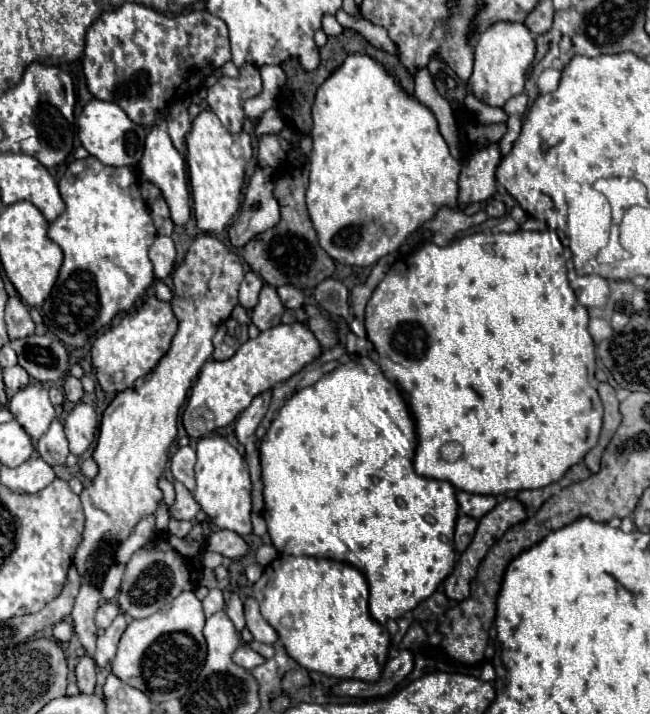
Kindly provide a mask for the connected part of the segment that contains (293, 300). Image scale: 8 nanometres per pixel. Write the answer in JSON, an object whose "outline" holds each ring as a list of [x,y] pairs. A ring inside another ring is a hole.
{"outline":[[[284,285],[278,289],[280,291],[280,299],[284,301],[286,309],[298,309],[304,305],[304,291],[292,285]]]}

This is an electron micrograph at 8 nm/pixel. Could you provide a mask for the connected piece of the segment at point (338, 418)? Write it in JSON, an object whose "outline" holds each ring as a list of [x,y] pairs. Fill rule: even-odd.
{"outline":[[[358,357],[350,359],[348,363],[340,365],[332,373],[324,375],[320,381],[314,385],[298,389],[280,409],[278,417],[272,421],[270,429],[262,437],[260,445],[260,465],[262,465],[262,483],[264,483],[264,519],[268,525],[270,539],[278,553],[288,553],[288,555],[312,555],[312,557],[326,557],[326,559],[336,559],[344,561],[352,567],[356,567],[368,581],[370,587],[370,615],[386,625],[388,619],[398,619],[406,611],[412,611],[420,601],[428,599],[436,587],[450,575],[454,567],[454,523],[458,515],[458,505],[456,505],[456,491],[448,481],[438,481],[438,479],[426,479],[414,473],[412,467],[412,457],[416,449],[416,433],[414,433],[414,421],[410,417],[410,411],[402,397],[398,395],[396,387],[384,377],[380,367],[368,359],[368,357]]]}

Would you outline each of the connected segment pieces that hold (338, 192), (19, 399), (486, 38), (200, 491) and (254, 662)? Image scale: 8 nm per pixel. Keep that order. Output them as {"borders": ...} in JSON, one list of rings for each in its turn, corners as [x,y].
{"borders":[[[[362,53],[348,55],[318,87],[312,119],[314,147],[310,153],[306,205],[316,225],[320,245],[324,245],[324,251],[334,261],[350,267],[372,267],[380,257],[396,251],[418,227],[430,221],[440,207],[456,207],[460,161],[450,155],[434,113],[410,97],[396,81],[396,75],[376,59]]],[[[30,383],[28,387],[20,389],[8,401],[8,409],[14,419],[20,421],[32,441],[38,441],[56,417],[54,405],[48,399],[48,389],[42,383]]],[[[496,21],[486,27],[476,39],[474,53],[474,73],[468,81],[470,93],[474,93],[482,103],[492,107],[502,107],[510,97],[524,91],[524,75],[536,55],[536,41],[524,23]]],[[[210,435],[200,439],[196,445],[196,453],[198,461],[196,461],[194,497],[200,503],[202,511],[206,511],[210,523],[216,525],[218,529],[230,529],[242,537],[252,533],[252,523],[250,523],[252,485],[242,455],[222,435]]],[[[242,645],[242,647],[238,647],[238,649],[234,651],[232,661],[234,661],[236,665],[240,665],[240,667],[244,667],[244,669],[250,671],[250,669],[262,665],[262,663],[264,663],[264,657],[258,655],[256,651],[252,651],[248,645]]]]}

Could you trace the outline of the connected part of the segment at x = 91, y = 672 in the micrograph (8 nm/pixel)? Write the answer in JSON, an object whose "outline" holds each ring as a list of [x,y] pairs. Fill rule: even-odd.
{"outline":[[[84,653],[76,665],[76,679],[78,679],[78,687],[80,693],[94,693],[94,685],[96,685],[96,665],[94,659]]]}

